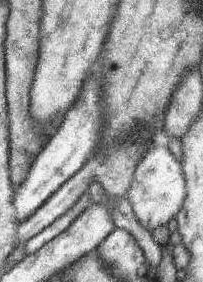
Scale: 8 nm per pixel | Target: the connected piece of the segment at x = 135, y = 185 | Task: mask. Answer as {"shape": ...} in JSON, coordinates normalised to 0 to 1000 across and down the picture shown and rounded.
{"shape":[[[813,504],[764,507],[734,543],[714,543],[665,596],[645,663],[626,677],[626,709],[645,723],[660,766],[695,805],[754,826],[783,805],[828,794],[901,734],[916,656],[897,578],[882,578]]]}

